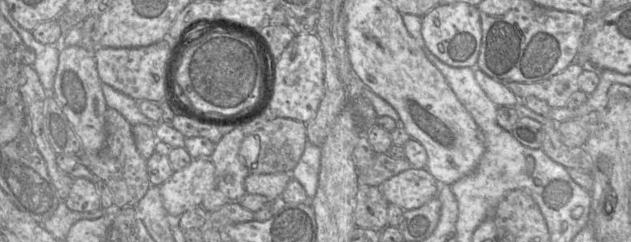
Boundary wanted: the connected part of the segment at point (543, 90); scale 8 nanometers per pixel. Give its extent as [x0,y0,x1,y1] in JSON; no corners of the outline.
[504,62,584,108]

